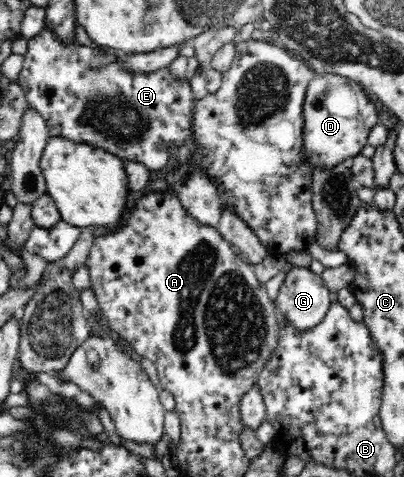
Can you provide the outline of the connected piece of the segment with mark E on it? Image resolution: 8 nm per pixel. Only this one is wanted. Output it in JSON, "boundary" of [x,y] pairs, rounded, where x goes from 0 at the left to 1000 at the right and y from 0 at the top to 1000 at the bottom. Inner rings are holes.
{"boundary":[[[109,61],[72,86],[40,172],[54,182],[69,218],[109,243],[134,287],[252,306],[252,312],[312,340],[347,338],[376,358],[399,356],[428,323],[416,314],[416,304],[446,308],[465,285],[475,285],[483,212],[470,172],[460,157],[436,166],[416,143],[381,153],[322,153],[300,145],[285,115],[265,107],[238,96],[203,96],[193,86],[173,101],[153,101],[139,80]]]}

